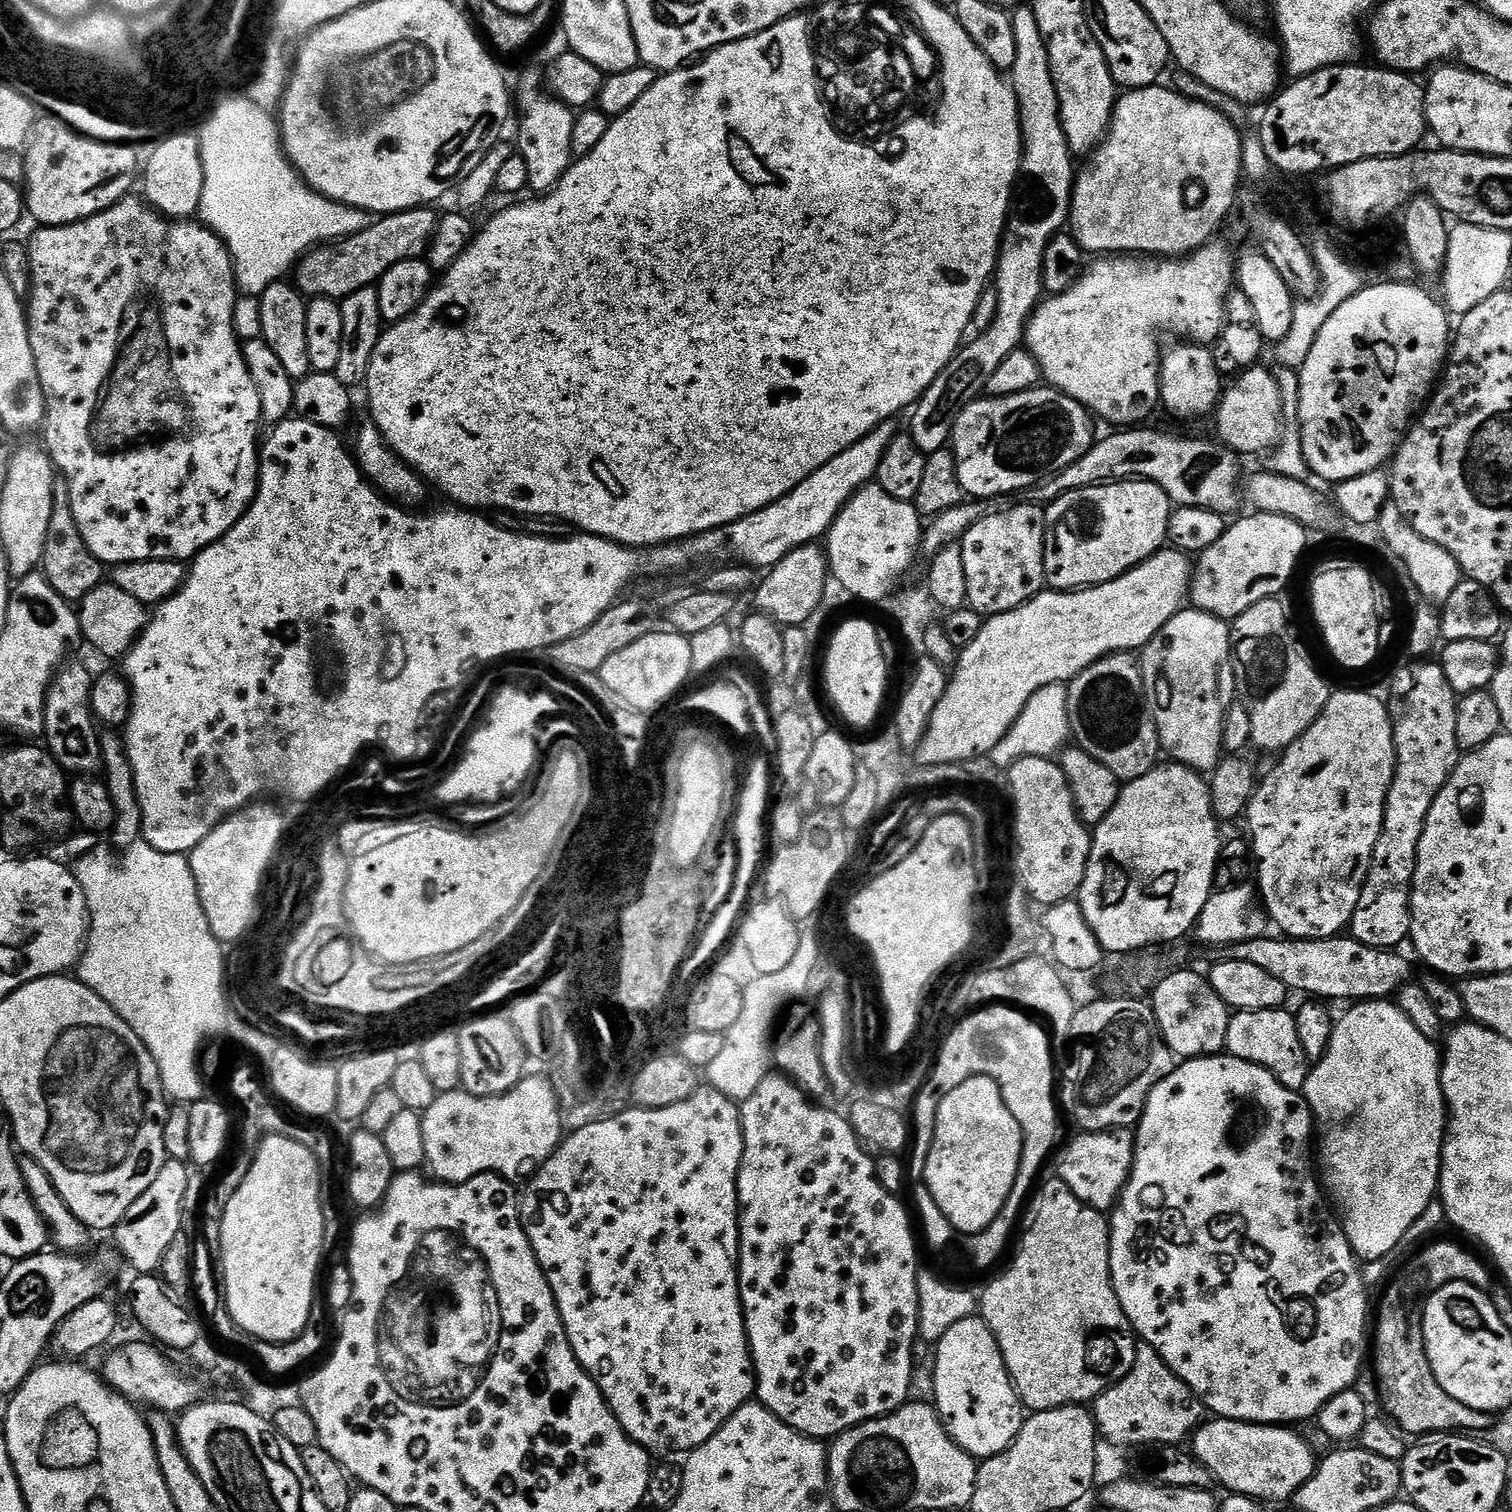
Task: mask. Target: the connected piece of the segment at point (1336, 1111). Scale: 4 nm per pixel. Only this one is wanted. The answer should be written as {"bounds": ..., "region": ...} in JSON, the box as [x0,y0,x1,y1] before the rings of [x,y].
{"bounds":[1302,999,1446,1262],"region":[[[1391,999],[1365,1000],[1353,1003],[1349,1008],[1352,1009],[1341,1020],[1339,1017],[1335,1021],[1326,1054],[1311,1065],[1302,1095],[1308,1101],[1308,1106],[1314,1117],[1314,1132],[1318,1137],[1318,1176],[1322,1181],[1323,1191],[1330,1197],[1331,1203],[1338,1213],[1338,1219],[1353,1252],[1361,1261],[1373,1262],[1376,1259],[1382,1259],[1383,1256],[1392,1256],[1395,1253],[1395,1248],[1401,1247],[1407,1230],[1414,1225],[1415,1219],[1426,1210],[1426,1206],[1430,1204],[1438,1192],[1440,1165],[1444,1155],[1446,1135],[1446,1105],[1440,1081],[1442,1052],[1437,1041],[1426,1038],[1426,1034],[1421,1034],[1414,1026],[1414,1022],[1410,1022],[1410,1018],[1406,1018],[1406,1014],[1402,1014],[1399,1003],[1393,1002]]]}

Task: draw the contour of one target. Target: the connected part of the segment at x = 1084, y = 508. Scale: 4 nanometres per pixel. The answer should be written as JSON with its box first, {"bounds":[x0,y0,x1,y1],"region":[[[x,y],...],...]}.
{"bounds":[1044,480,1174,592],"region":[[[1121,480],[1073,492],[1061,492],[1044,513],[1044,578],[1049,589],[1070,592],[1117,580],[1165,547],[1174,505],[1168,495],[1148,480]]]}

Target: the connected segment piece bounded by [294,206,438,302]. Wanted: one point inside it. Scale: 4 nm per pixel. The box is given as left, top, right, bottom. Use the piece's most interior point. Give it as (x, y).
(334, 272)

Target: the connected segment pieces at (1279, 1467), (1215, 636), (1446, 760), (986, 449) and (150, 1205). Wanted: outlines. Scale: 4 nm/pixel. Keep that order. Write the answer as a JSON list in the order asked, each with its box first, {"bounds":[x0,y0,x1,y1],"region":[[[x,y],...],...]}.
[{"bounds":[1190,1418,1318,1502],"region":[[[1219,1418],[1201,1423],[1191,1437],[1190,1450],[1196,1460],[1210,1470],[1217,1485],[1228,1488],[1224,1490],[1229,1493],[1246,1494],[1261,1502],[1291,1501],[1296,1491],[1315,1474],[1318,1463],[1311,1446],[1291,1427]]]},{"bounds":[1138,607,1237,774],"region":[[[1185,607],[1177,616],[1170,618],[1154,638],[1139,653],[1138,663],[1144,679],[1144,696],[1158,730],[1160,747],[1178,764],[1185,764],[1201,774],[1211,773],[1220,763],[1224,752],[1222,730],[1229,708],[1237,699],[1236,675],[1232,669],[1232,633],[1229,621],[1219,620],[1208,612]]]},{"bounds":[1351,662,1462,950],"region":[[[1412,662],[1396,672],[1392,680],[1392,700],[1390,699],[1390,715],[1392,733],[1396,743],[1396,777],[1386,798],[1384,807],[1384,825],[1382,834],[1376,843],[1372,855],[1372,864],[1368,867],[1368,877],[1364,883],[1362,894],[1358,898],[1356,913],[1352,916],[1351,935],[1358,942],[1371,948],[1396,950],[1400,943],[1407,941],[1412,934],[1412,879],[1416,873],[1416,855],[1418,842],[1422,838],[1422,830],[1426,818],[1430,814],[1430,806],[1434,806],[1434,798],[1446,786],[1452,772],[1462,755],[1458,746],[1458,738],[1454,730],[1456,721],[1456,705],[1458,693],[1450,686],[1443,667],[1439,663]]]},{"bounds":[950,386,1094,502],"region":[[[1037,386],[1013,396],[975,400],[958,414],[952,432],[950,449],[956,458],[957,480],[969,497],[980,502],[989,502],[995,496],[1008,496],[1011,492],[1027,493],[1045,480],[1055,478],[1092,448],[1092,423],[1094,420],[1087,408],[1051,386]]]},{"bounds":[116,1160,190,1273],"region":[[[165,1160],[162,1170],[158,1170],[158,1178],[150,1182],[146,1194],[142,1194],[142,1198],[138,1198],[138,1202],[134,1202],[134,1206],[130,1206],[130,1210],[126,1210],[123,1218],[116,1223],[116,1248],[120,1251],[121,1258],[133,1268],[133,1273],[155,1273],[170,1242],[185,1227],[182,1198],[186,1198],[186,1190],[190,1186],[187,1167],[189,1165],[183,1160]]]}]

